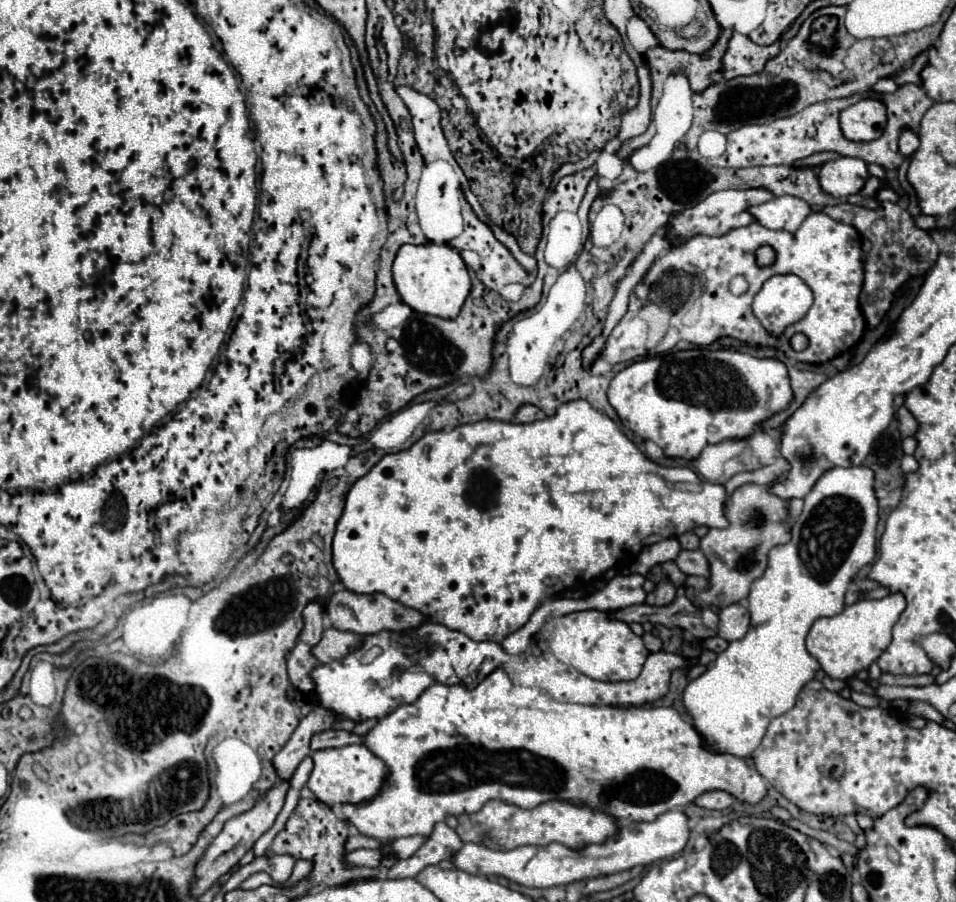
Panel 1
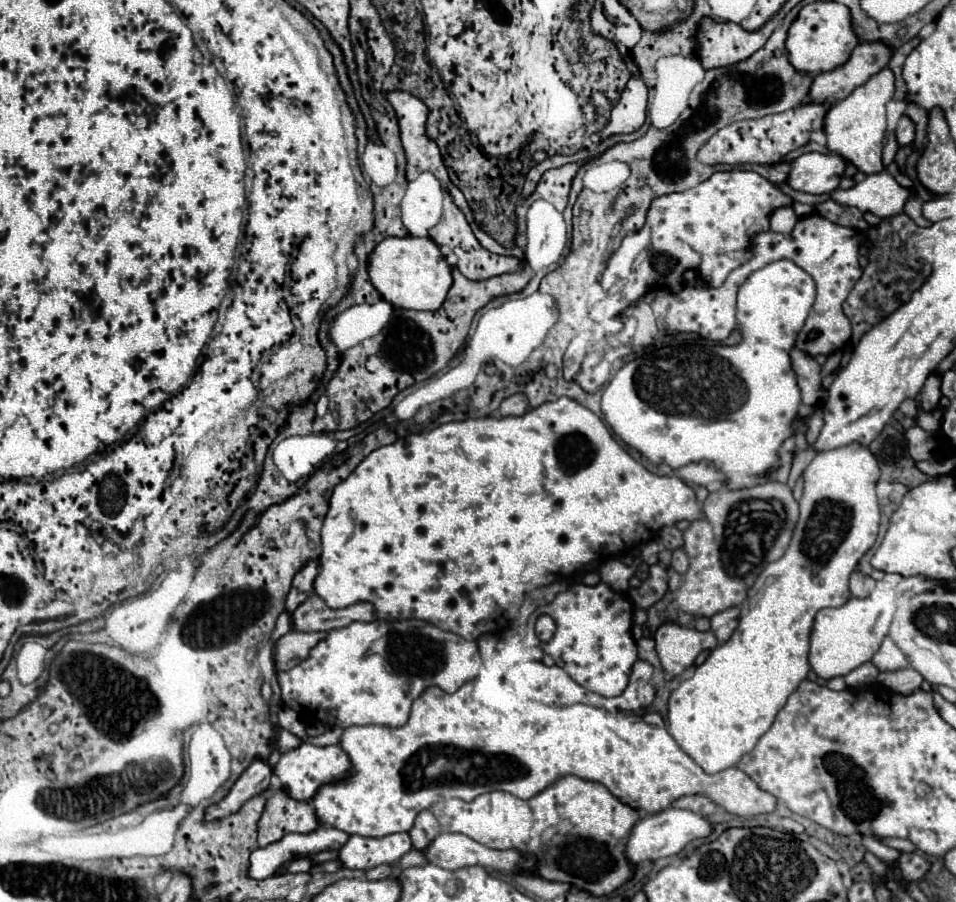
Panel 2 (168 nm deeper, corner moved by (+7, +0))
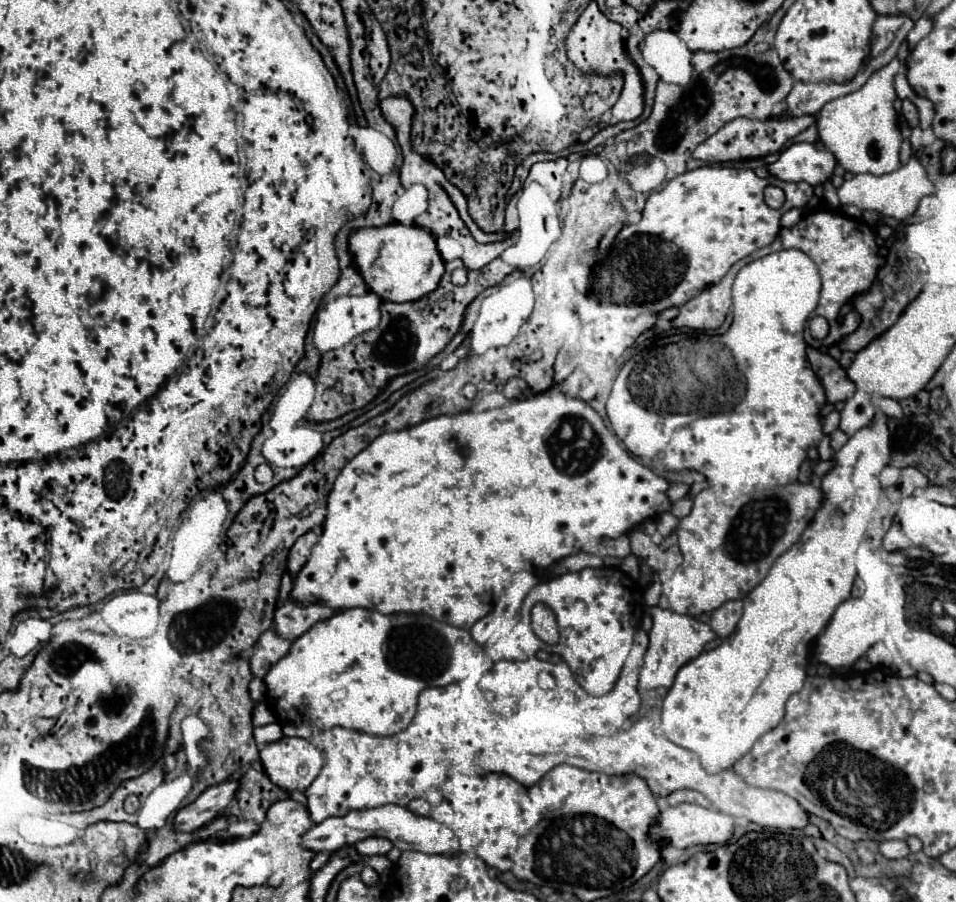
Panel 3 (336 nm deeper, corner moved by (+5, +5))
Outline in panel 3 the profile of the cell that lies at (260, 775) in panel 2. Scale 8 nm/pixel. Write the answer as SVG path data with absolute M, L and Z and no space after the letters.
M237 779L207 787L193 803L189 803L187 807L177 811L175 821L173 821L173 829L183 831L183 833L191 833L191 831L201 829L203 825L213 821L217 817L217 813L229 805L231 799L235 799L237 787L239 787Z

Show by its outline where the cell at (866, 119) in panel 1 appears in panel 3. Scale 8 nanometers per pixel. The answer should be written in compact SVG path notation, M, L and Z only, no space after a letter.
M893 59L883 69L875 71L867 83L845 97L833 99L823 105L817 113L817 133L825 147L835 155L837 163L849 173L871 173L885 175L899 169L899 149L901 149L901 131L897 125L897 113L893 103L897 99L893 79L899 71L899 61Z

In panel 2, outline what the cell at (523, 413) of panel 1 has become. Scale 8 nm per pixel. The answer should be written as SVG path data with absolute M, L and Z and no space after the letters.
M513 394L503 400L499 412L501 416L523 416L529 410L529 400L525 394Z

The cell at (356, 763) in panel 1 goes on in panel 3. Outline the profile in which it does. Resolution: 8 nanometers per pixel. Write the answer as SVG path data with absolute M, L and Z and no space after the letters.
M281 737L279 741L267 743L259 751L259 759L263 763L267 777L285 791L305 791L307 785L311 785L311 781L319 775L319 769L323 767L319 751L311 749L311 743L301 737Z

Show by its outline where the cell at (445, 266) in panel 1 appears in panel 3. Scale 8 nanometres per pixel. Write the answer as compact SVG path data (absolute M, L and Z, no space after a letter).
M389 223L383 227L365 227L349 233L349 251L353 265L367 283L367 287L383 301L417 301L419 297L437 289L445 263L437 251L435 239L417 225Z

